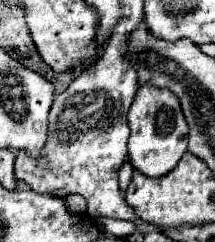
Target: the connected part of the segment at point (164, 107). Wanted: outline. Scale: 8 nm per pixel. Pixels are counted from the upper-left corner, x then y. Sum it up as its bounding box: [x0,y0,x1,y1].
[128,84,188,178]

